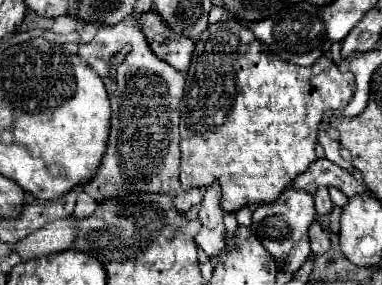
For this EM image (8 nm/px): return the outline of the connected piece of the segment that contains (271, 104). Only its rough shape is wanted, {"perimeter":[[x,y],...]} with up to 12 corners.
{"perimeter":[[236,20],[196,42],[180,182],[274,202],[354,94]]}

